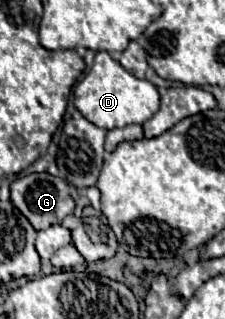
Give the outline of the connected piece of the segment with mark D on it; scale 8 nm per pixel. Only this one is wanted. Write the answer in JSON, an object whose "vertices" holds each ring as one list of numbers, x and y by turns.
{"vertices":[[100,51,94,57,92,69,74,87,74,105,90,123,102,129,116,129,132,123,142,125,148,121,158,111,160,95,156,85,146,79,136,79,126,69,122,69,122,65,114,61,106,51]]}

